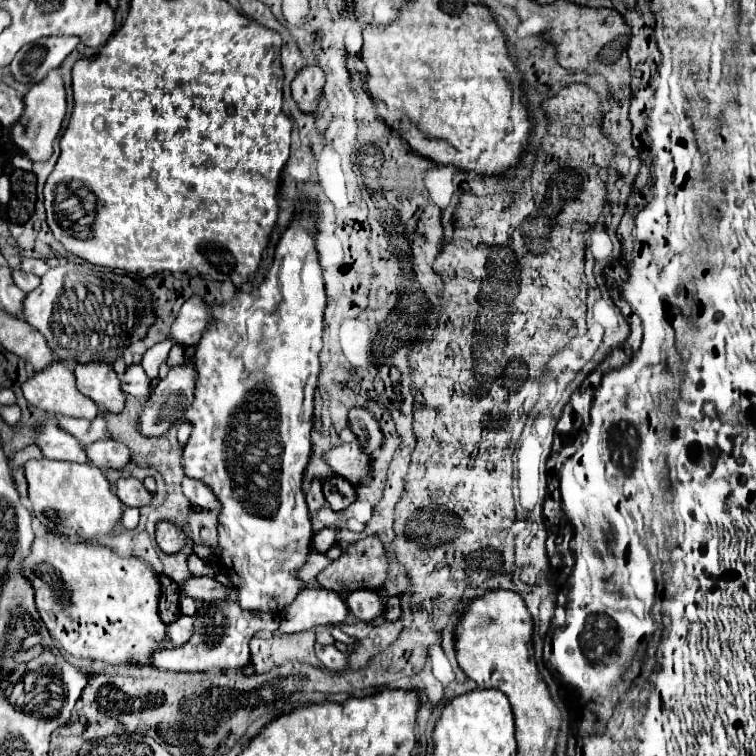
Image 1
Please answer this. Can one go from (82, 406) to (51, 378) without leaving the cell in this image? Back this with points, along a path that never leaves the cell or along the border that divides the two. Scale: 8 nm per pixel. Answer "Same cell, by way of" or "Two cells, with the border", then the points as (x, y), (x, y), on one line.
Same cell, by way of (66, 388)

